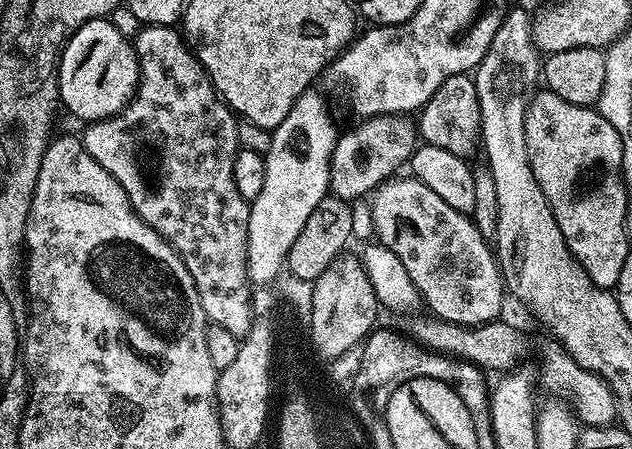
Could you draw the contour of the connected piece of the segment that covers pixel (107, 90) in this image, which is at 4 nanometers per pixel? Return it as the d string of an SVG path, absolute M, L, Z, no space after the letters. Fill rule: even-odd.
M104 17L89 21L74 31L59 54L57 66L59 101L62 106L66 105L81 120L81 123L101 121L105 117L113 117L121 112L133 98L139 78L141 78L141 72L137 62L136 48L131 44L130 38L120 34L112 22Z

